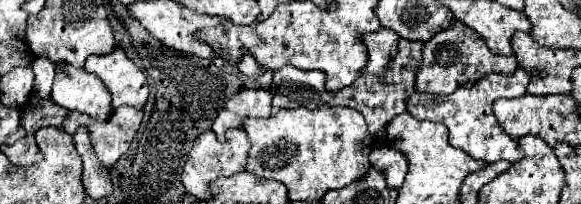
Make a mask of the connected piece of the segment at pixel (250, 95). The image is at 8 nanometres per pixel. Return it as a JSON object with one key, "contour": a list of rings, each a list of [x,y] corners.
{"contour":[[[242,90],[234,94],[226,108],[212,124],[214,134],[224,142],[224,134],[230,128],[240,128],[244,118],[268,118],[272,116],[272,94],[268,90]]]}

